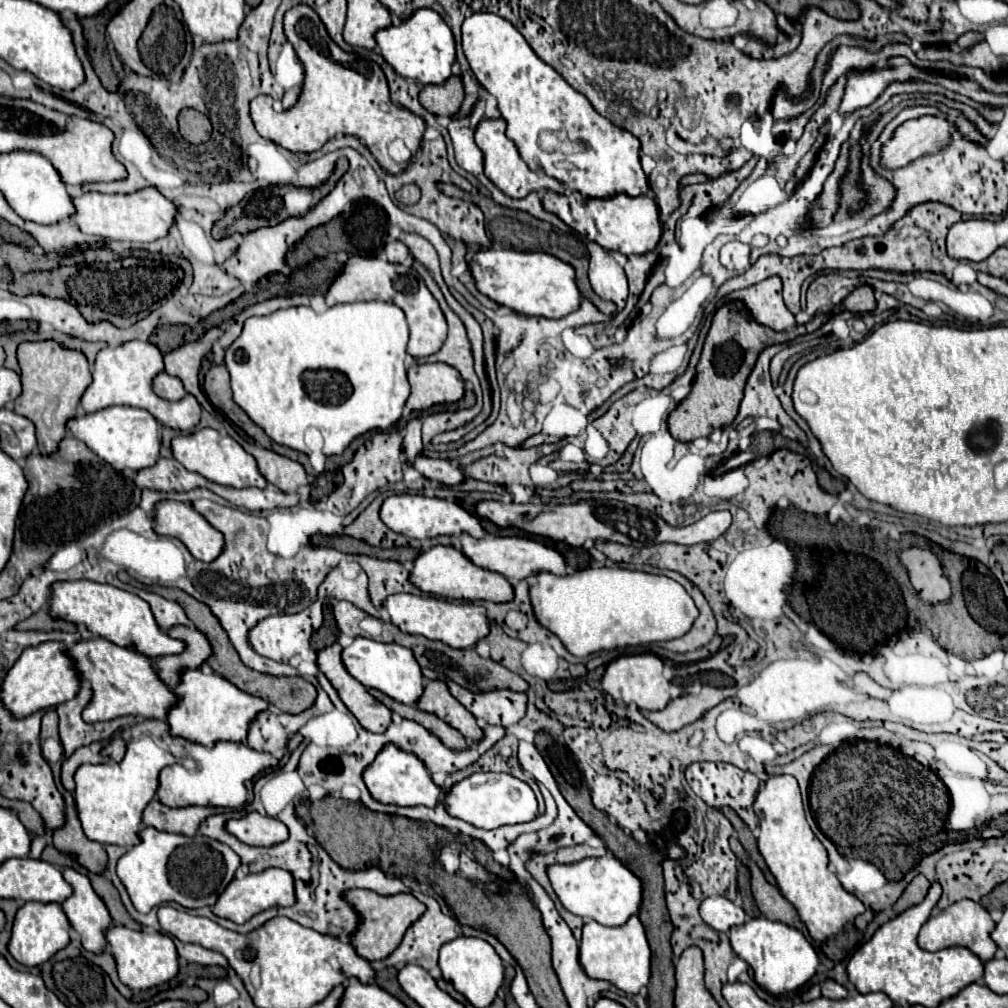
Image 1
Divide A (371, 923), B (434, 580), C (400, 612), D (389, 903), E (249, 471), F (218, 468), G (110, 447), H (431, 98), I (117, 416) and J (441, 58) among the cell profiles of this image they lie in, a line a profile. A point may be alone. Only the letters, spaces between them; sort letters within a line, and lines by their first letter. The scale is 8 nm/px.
A D
B
C
E F
G I
H
J

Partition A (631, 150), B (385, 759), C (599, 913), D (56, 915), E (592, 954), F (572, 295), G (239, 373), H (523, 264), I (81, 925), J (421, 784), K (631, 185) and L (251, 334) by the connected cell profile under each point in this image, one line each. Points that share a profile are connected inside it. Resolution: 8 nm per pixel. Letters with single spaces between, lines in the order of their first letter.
A K
B J
C
D
E
F H
G L
I

